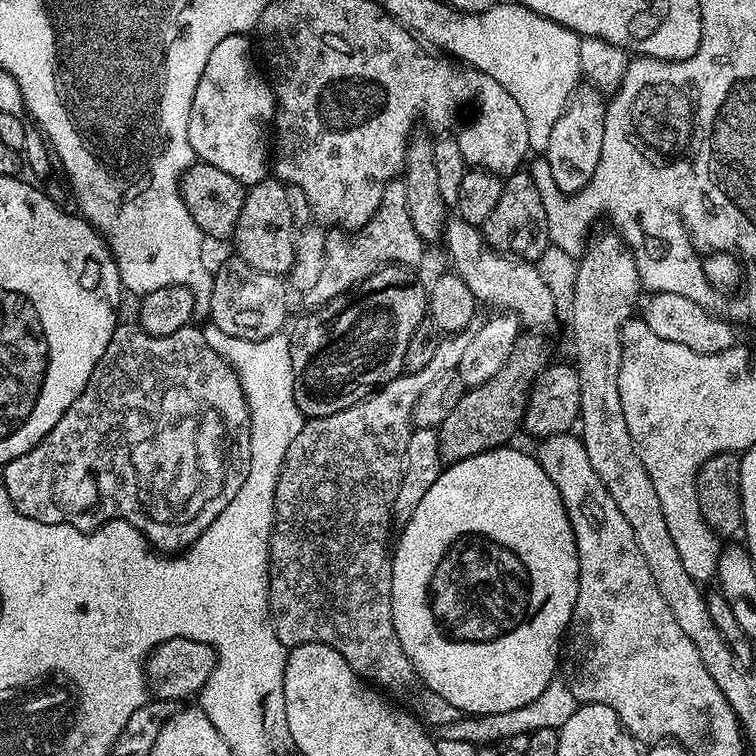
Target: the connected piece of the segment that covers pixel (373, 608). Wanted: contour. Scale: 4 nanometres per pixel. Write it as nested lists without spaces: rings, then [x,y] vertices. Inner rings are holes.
[[[448,334],[443,337],[438,346],[438,351],[433,354],[430,363],[426,366],[426,370],[418,370],[417,372],[410,372],[401,374],[393,378],[390,382],[386,382],[382,387],[377,388],[375,392],[368,395],[365,400],[360,400],[354,406],[350,406],[346,410],[338,410],[338,414],[330,414],[329,416],[317,416],[309,419],[303,426],[298,434],[298,438],[294,438],[294,442],[290,442],[290,450],[286,450],[286,458],[282,462],[282,470],[280,477],[276,483],[276,520],[272,524],[272,536],[268,540],[268,610],[272,613],[273,628],[278,634],[278,639],[289,650],[303,643],[324,643],[326,646],[333,647],[338,650],[338,654],[342,654],[342,658],[346,658],[346,662],[356,671],[356,675],[361,680],[367,682],[372,686],[379,686],[384,688],[404,688],[411,680],[417,679],[416,669],[412,667],[410,658],[406,658],[406,650],[402,650],[402,642],[398,642],[398,634],[394,630],[394,614],[392,613],[392,562],[390,559],[390,540],[388,544],[388,535],[391,534],[392,528],[394,529],[394,502],[398,494],[398,486],[402,482],[402,474],[404,473],[404,459],[406,458],[406,442],[410,442],[410,434],[414,427],[412,422],[412,411],[418,402],[418,398],[422,398],[422,390],[426,390],[426,386],[430,386],[430,382],[434,382],[434,378],[442,378],[442,374],[447,372],[457,371],[462,362],[462,354],[466,351],[466,342],[468,336],[464,334]]]

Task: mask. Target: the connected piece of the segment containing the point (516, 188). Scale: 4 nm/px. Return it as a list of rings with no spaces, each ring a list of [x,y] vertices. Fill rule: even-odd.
[[[517,170],[504,180],[502,198],[498,198],[498,206],[494,206],[494,214],[486,218],[482,231],[490,247],[506,256],[514,256],[517,260],[539,261],[539,256],[550,248],[546,210],[528,170]]]

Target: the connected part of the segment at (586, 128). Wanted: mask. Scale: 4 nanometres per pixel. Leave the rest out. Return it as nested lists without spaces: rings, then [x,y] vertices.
[[[580,86],[576,89],[576,95],[568,101],[562,118],[558,118],[558,122],[554,122],[550,142],[546,145],[542,156],[547,160],[554,182],[563,194],[580,192],[592,181],[594,170],[597,169],[598,158],[602,158],[605,111],[606,100],[599,89],[593,86]]]

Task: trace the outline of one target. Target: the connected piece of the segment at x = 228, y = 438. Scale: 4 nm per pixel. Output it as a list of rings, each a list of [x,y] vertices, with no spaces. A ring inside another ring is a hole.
[[[121,323],[110,338],[110,346],[106,346],[106,354],[98,358],[98,366],[94,366],[90,382],[86,382],[82,394],[74,398],[70,410],[66,410],[62,418],[58,418],[58,426],[54,426],[54,430],[50,430],[50,434],[46,434],[46,438],[42,438],[42,442],[35,444],[29,452],[3,465],[2,486],[10,502],[19,512],[26,514],[26,518],[34,518],[43,524],[69,524],[79,532],[92,532],[109,520],[125,520],[144,535],[144,539],[157,553],[179,554],[207,530],[210,522],[214,522],[214,518],[218,518],[218,514],[222,514],[222,510],[226,510],[230,502],[234,502],[234,494],[238,494],[238,490],[242,490],[242,482],[246,482],[246,474],[250,470],[252,419],[244,387],[241,377],[236,375],[232,365],[217,352],[210,350],[199,327],[189,326],[174,330],[174,334],[169,336],[151,336],[135,323]]]

